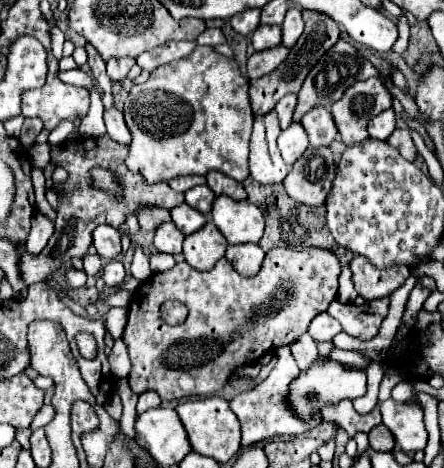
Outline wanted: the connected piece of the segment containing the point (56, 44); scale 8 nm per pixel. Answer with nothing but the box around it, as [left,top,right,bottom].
[51,28,65,60]

